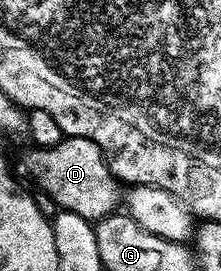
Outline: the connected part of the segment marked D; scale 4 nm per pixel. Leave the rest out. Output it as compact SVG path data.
M66 136L64 140L59 142L59 146L43 148L34 151L34 153L33 176L37 179L36 187L42 192L51 194L51 198L55 198L58 209L79 214L90 222L102 220L103 217L114 215L118 211L119 194L117 198L117 187L119 187L119 181L114 176L113 171L110 170L109 161L105 159L105 153L95 142L78 136Z

